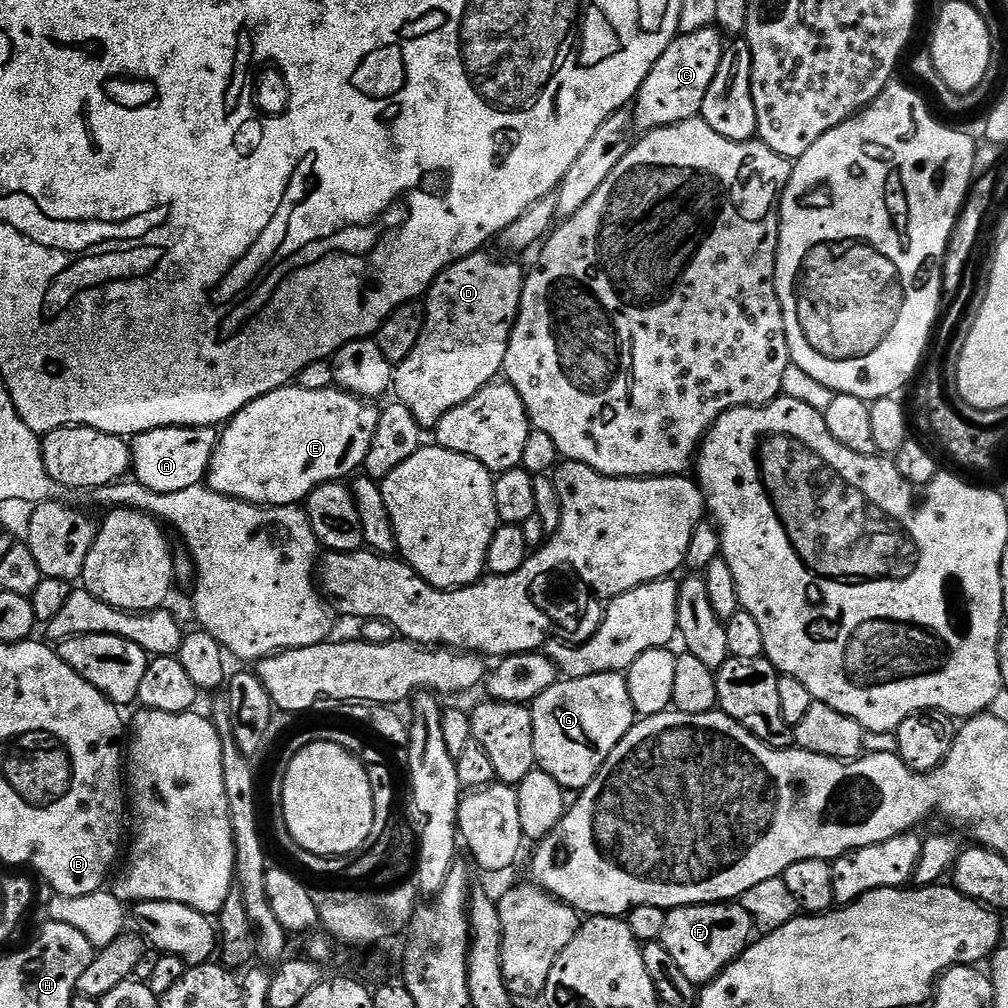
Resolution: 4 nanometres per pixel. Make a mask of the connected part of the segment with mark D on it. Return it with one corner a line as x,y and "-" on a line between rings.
488,250
463,256
436,275
436,281
428,289
423,301
425,314
422,338
418,338
418,346
414,346
410,358
395,365
392,374
391,391
396,392
395,399
406,406
410,414
414,414
420,429
436,429
438,422
442,422
442,418
446,418
454,406
470,402
474,394
481,392
503,373
510,334
520,309
525,275
525,269
520,269
516,264
503,264
498,257
491,256

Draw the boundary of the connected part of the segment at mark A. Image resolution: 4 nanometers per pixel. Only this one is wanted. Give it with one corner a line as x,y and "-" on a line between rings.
155,428
131,437
131,471
134,479
146,490
158,490
158,494
174,494
178,490
190,490
190,486
204,484
210,458
214,454
220,432
211,428

